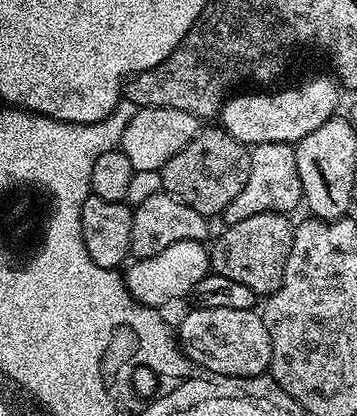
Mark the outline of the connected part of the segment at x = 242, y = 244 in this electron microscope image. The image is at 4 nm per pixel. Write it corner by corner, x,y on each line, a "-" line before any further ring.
270,211
224,226
219,240
209,247
211,271
253,289
257,297
273,294
283,284
285,261
289,261
289,249
293,249
296,224
287,219
290,218
286,214

